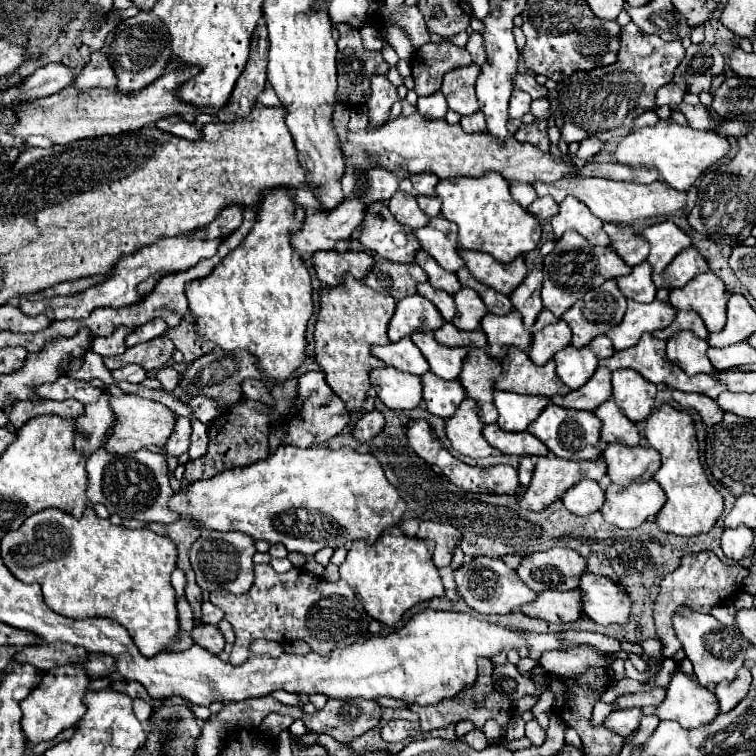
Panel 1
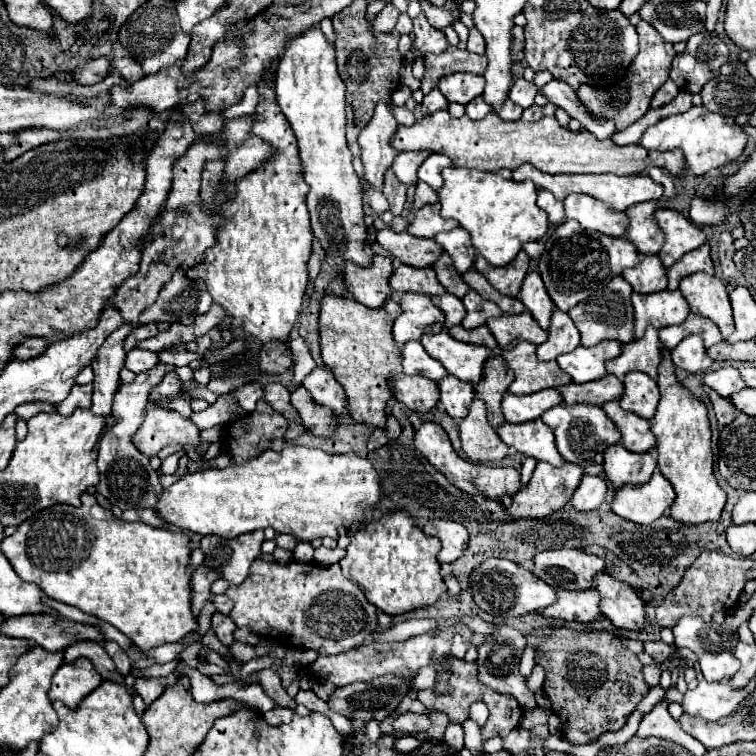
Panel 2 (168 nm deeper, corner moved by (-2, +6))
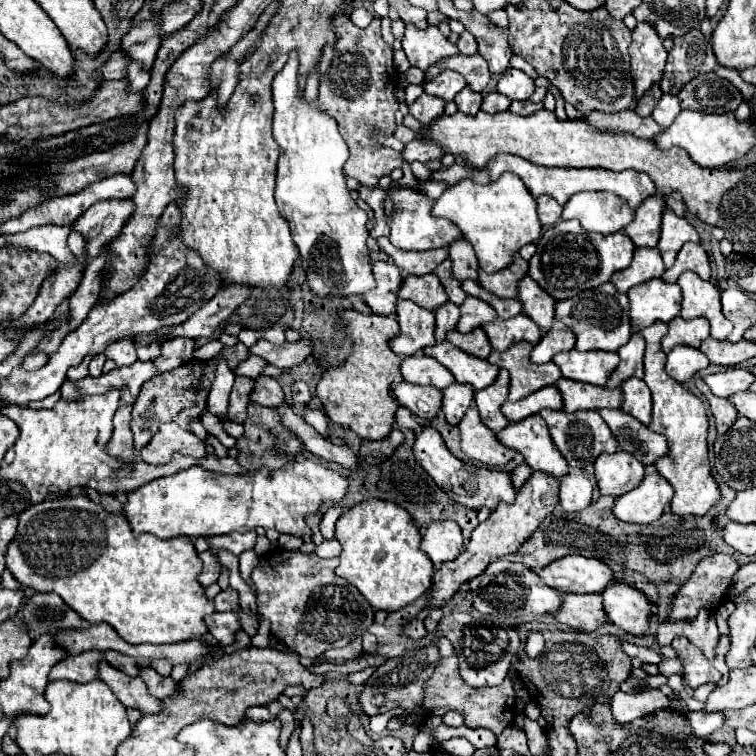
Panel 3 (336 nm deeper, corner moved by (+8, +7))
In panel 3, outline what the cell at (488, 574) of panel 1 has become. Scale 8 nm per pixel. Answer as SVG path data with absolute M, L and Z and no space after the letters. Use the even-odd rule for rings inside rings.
M493 560L479 576L469 580L469 592L473 596L475 610L485 616L501 616L513 624L527 622L537 614L555 612L561 606L561 596L553 588L545 586L533 570L509 560Z

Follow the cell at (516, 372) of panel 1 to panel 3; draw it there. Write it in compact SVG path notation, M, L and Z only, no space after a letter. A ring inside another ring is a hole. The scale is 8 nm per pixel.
M517 342L505 352L493 350L489 356L491 364L497 364L499 368L509 370L511 386L509 386L509 400L517 402L525 398L527 394L551 386L561 378L561 370L549 362L549 364L531 364L529 354L533 350L533 344L529 342Z

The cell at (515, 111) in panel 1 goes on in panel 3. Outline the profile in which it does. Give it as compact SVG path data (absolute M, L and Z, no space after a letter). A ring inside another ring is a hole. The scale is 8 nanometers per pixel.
M509 68L497 82L497 92L505 94L511 100L529 100L533 90L535 90L533 80L525 72L515 68Z

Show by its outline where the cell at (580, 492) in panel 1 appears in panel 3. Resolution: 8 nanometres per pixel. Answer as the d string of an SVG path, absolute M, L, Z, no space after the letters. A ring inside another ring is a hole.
M565 474L561 478L559 502L565 512L581 512L591 504L593 484L583 474Z

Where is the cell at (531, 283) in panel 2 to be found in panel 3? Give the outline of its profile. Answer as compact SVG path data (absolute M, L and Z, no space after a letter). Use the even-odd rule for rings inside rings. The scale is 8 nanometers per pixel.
M525 276L519 282L519 300L523 304L523 312L543 332L547 332L549 326L553 324L553 316L555 316L555 302L553 302L553 298L549 298L549 294L545 294L545 290L541 290L537 286L537 282L533 282L533 278Z

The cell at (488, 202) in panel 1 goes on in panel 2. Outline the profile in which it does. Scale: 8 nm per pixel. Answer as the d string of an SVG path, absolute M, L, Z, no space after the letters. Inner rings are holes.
M449 167L443 171L443 187L437 191L437 197L441 203L441 215L445 219L457 219L459 225L469 231L477 253L495 267L511 263L523 243L539 241L549 227L547 213L535 203L537 187L531 179L517 183L513 179L503 179L497 173Z

